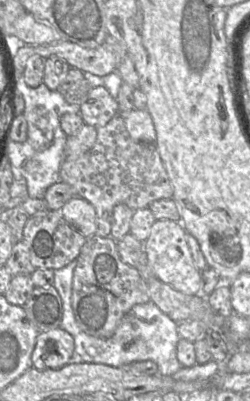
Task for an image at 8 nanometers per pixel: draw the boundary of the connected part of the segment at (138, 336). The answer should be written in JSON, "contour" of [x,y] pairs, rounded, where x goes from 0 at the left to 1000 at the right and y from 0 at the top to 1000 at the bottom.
{"contour":[[[304,648],[216,673],[212,713],[232,726],[252,758],[252,786],[240,818],[272,828],[296,845],[296,895],[340,905],[496,913],[524,903],[612,900],[632,913],[636,935],[688,938],[700,948],[784,950],[836,948],[876,925],[872,903],[784,905],[732,915],[708,895],[704,870],[720,848],[708,825],[712,805],[652,781],[608,751],[536,761],[484,796],[456,833],[436,843],[364,838],[332,828],[308,810],[284,763],[292,681]]]}

